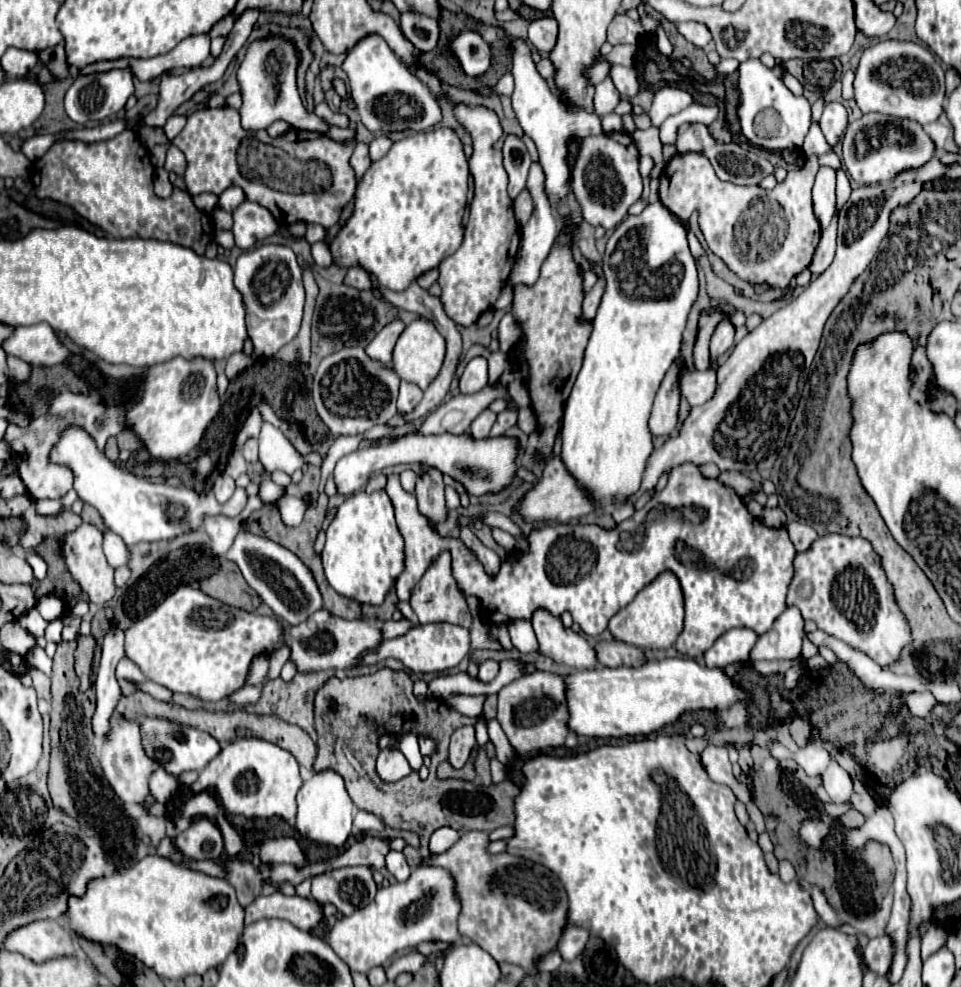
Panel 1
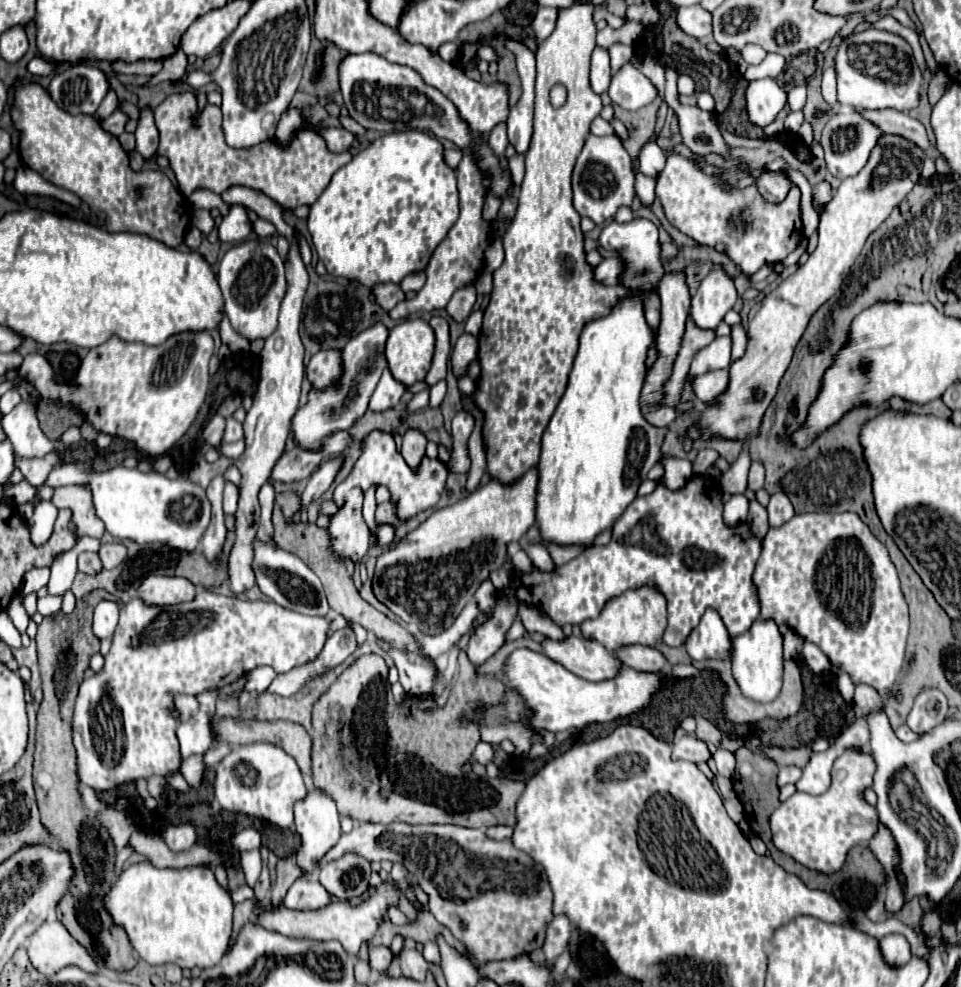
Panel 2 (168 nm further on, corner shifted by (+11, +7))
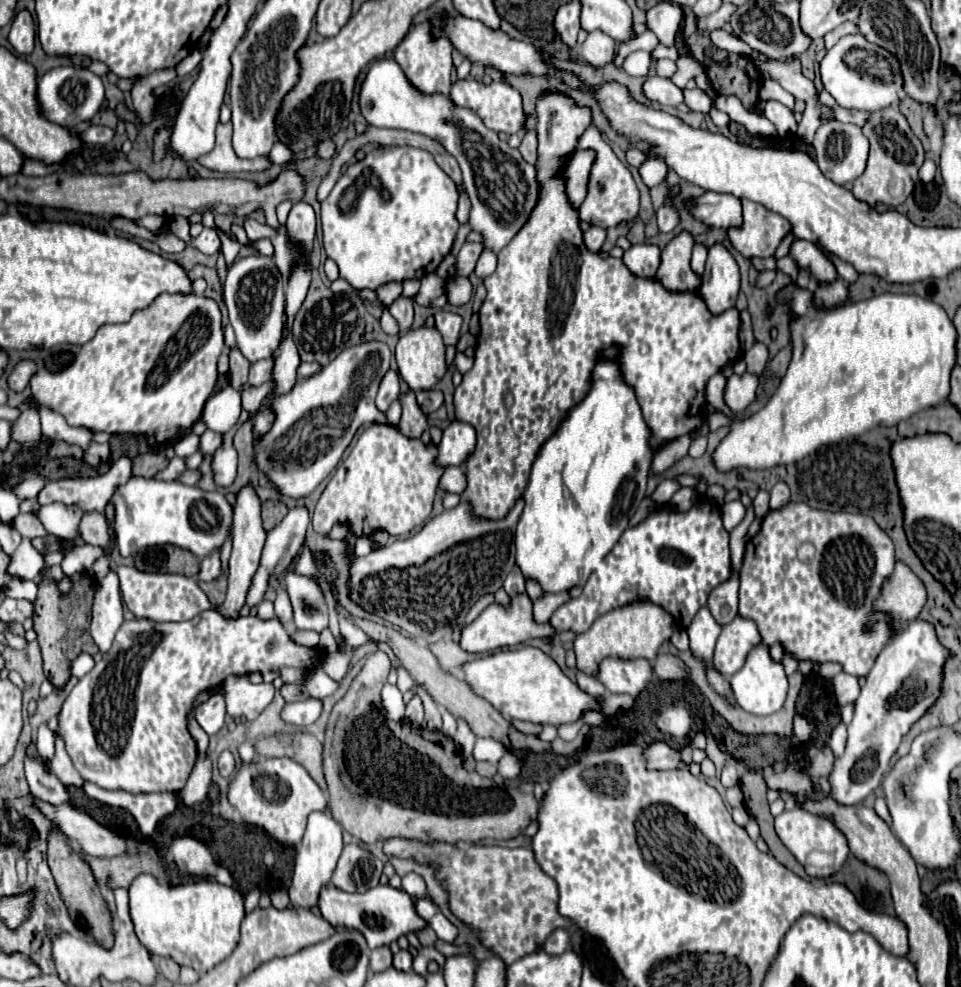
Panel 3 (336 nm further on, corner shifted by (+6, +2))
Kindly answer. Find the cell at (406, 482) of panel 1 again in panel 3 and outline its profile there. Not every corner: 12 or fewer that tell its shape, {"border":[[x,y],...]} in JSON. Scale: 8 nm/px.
{"border":[[385,342],[345,348],[273,400],[255,466],[305,498],[363,424],[375,396]]}

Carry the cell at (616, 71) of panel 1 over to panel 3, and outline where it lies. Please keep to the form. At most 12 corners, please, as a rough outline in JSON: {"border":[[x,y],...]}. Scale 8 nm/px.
{"border":[[651,76],[643,94],[661,106],[683,102],[681,90],[671,80]]}

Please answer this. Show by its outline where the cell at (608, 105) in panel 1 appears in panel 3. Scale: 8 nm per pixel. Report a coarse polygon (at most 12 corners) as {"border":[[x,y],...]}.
{"border":[[589,32],[579,56],[593,68],[613,62],[615,40]]}

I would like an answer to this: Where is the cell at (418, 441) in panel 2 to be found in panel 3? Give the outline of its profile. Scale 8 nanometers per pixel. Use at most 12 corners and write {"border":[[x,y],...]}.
{"border":[[401,394],[403,416],[399,432],[421,438],[427,416],[415,402],[415,394]]}

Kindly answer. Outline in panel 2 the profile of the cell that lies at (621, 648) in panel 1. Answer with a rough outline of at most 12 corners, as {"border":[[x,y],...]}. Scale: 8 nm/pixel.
{"border":[[644,645],[614,653],[636,671],[662,671],[666,657]]}

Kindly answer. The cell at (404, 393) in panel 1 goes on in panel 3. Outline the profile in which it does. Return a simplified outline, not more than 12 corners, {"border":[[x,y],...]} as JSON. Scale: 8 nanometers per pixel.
{"border":[[395,370],[381,380],[377,408],[387,412],[401,394],[401,382]]}

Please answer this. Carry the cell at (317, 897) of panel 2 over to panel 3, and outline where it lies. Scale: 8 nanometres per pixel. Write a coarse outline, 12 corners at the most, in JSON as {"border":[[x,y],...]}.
{"border":[[327,884],[317,908],[371,950],[427,926],[389,884],[365,894]]}

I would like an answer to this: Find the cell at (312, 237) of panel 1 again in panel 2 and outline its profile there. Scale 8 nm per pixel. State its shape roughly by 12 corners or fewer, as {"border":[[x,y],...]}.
{"border":[[424,131],[370,143],[310,207],[328,275],[424,271],[458,219]]}

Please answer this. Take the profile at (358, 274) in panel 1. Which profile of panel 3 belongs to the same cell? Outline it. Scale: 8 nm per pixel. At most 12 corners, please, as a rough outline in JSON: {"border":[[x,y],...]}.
{"border":[[399,296],[389,306],[401,334],[411,328],[413,300]]}

